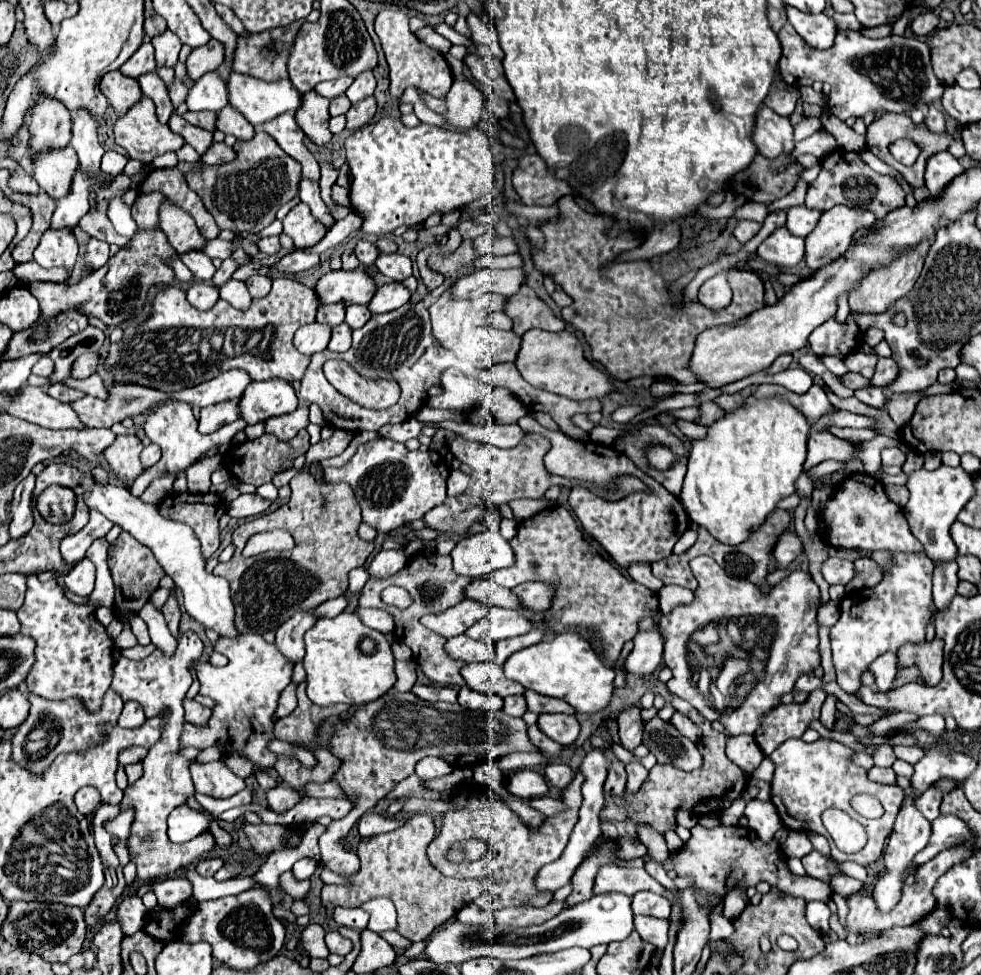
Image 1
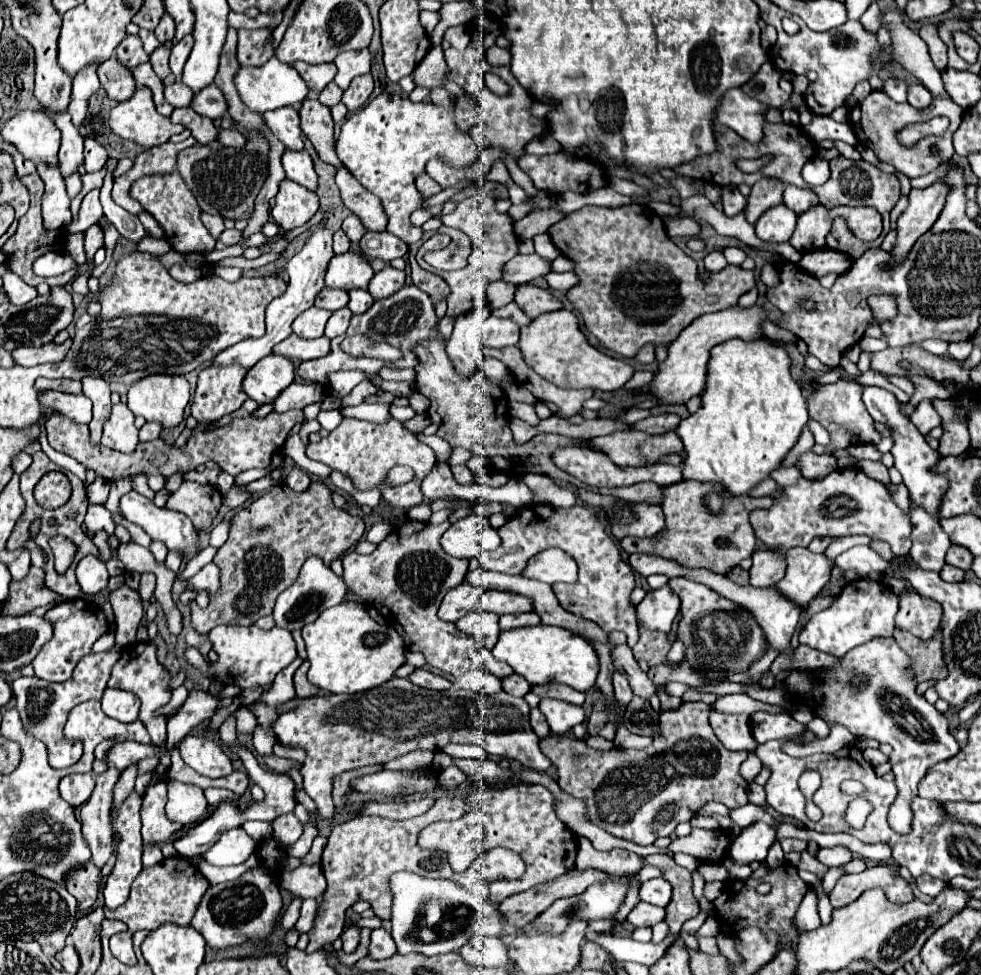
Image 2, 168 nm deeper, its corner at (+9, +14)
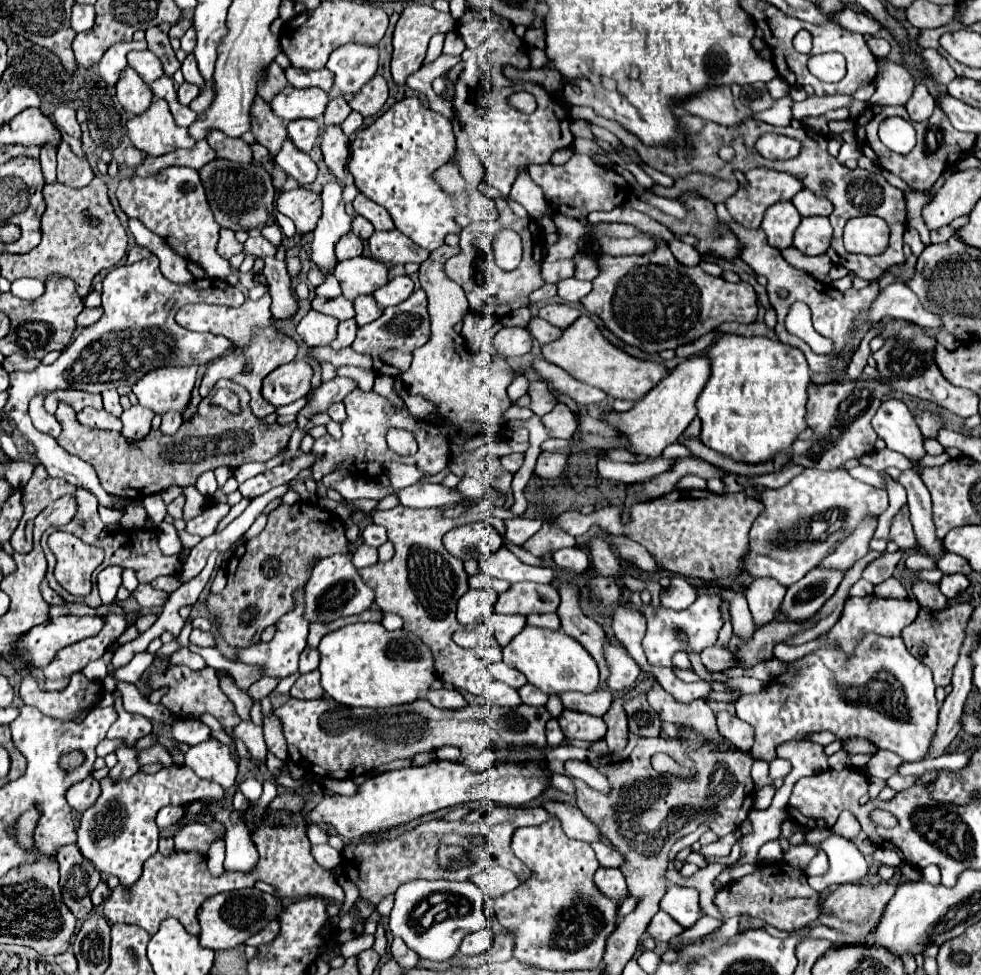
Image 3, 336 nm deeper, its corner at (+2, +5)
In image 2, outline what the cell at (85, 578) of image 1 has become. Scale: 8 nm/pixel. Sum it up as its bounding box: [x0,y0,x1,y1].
[76,555,110,595]

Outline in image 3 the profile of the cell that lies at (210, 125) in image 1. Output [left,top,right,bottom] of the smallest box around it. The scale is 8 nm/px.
[177,82,199,106]

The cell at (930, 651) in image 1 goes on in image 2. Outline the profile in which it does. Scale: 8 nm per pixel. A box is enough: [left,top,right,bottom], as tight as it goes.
[896,589,942,639]

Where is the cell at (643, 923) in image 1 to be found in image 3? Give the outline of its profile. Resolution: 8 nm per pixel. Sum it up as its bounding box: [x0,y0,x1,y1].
[647,910,683,942]

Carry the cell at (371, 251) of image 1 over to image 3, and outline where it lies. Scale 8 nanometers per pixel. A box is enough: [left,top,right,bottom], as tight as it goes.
[353,216,373,240]

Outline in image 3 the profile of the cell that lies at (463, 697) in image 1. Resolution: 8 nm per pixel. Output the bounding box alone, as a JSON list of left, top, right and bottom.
[483,680,521,706]

